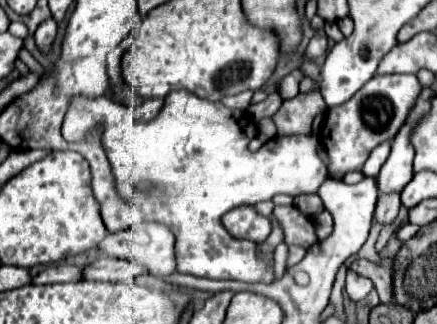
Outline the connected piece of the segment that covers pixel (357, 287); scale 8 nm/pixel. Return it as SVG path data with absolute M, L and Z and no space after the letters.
M347 270L347 284L345 284L345 290L349 294L349 298L353 302L359 302L363 298L369 296L369 292L373 290L373 282L353 270Z

